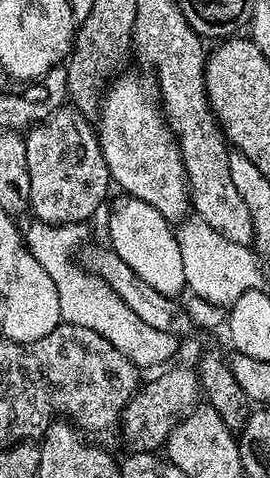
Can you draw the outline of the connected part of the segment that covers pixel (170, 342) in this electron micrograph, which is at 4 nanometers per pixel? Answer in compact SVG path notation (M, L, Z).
M38 219L32 222L32 225L25 229L27 247L37 259L37 263L45 267L49 279L53 279L53 287L57 287L60 318L68 325L89 327L89 331L97 331L97 335L109 339L109 343L113 343L113 347L124 353L136 367L166 366L175 353L177 337L143 323L102 278L82 264L74 265L71 262L71 252L75 249L75 236L81 231L80 226L50 225Z

